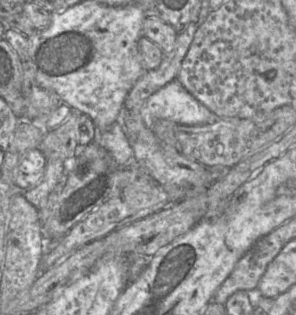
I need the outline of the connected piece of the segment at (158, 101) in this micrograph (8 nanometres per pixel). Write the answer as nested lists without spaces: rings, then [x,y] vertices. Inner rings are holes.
[[[177,78],[152,94],[147,99],[140,115],[145,125],[149,127],[151,122],[158,119],[185,126],[212,124],[219,119],[197,101]]]

